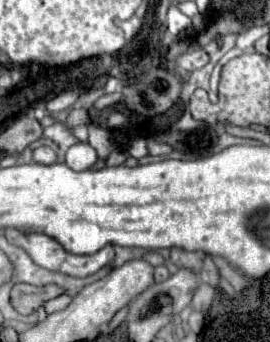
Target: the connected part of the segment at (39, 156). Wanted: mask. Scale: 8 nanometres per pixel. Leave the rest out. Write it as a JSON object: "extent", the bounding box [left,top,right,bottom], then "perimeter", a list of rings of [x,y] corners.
{"extent":[33,147,55,165],"perimeter":[[[37,147],[33,151],[33,161],[35,163],[43,163],[43,165],[55,163],[55,151],[51,147]]]}

